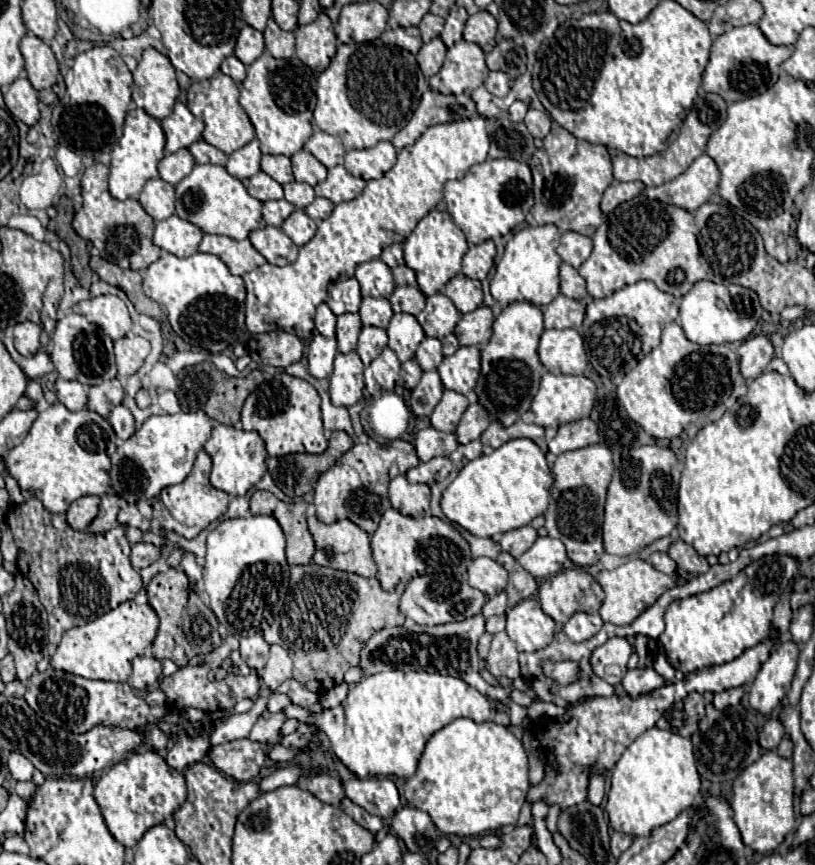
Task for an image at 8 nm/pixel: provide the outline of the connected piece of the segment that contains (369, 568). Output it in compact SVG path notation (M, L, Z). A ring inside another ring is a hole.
M311 516L307 520L309 520L309 532L317 544L317 552L313 556L315 564L329 566L335 570L353 572L359 576L375 576L377 574L377 564L373 562L373 556L371 556L369 534L363 532L357 524L353 524L351 520L339 520L335 524L323 524L315 516Z

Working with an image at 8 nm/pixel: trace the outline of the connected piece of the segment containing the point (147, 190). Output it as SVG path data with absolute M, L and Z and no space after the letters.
M153 178L143 186L139 202L155 222L165 220L175 212L175 188L161 178Z

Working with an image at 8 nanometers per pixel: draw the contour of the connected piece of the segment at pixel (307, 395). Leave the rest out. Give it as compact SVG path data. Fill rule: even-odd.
M279 372L273 380L263 382L251 392L241 410L243 430L255 430L263 438L269 456L287 456L295 452L321 454L327 448L327 438L321 422L321 400L317 390L295 376Z

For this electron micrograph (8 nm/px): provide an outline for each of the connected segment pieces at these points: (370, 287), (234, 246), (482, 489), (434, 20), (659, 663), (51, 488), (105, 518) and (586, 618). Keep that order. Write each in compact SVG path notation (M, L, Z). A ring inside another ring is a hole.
M379 258L361 264L355 272L355 278L361 284L361 294L363 296L389 298L395 290L395 280L393 280L391 268Z
M205 234L199 246L201 252L209 252L219 256L227 268L231 270L231 274L243 276L251 270L255 270L257 266L265 264L267 260L253 248L253 244L249 240L233 240L227 236L215 236L215 234Z
M517 438L517 440L505 442L501 448L491 449L491 452L479 456L477 460L471 460L449 484L449 488L443 492L441 508L451 522L463 526L473 536L489 538L495 534L503 534L503 532L527 526L535 516L541 516L547 510L547 504L551 498L551 486L553 486L553 472L547 466L543 450L529 438Z
M431 12L425 14L423 20L421 20L421 24L419 24L419 30L421 30L421 38L423 38L423 42L429 42L431 38L439 36L441 30L443 30L443 24L445 24L445 20L443 20L441 16L435 16L435 14L431 14Z
M664 654L657 656L657 660L655 660L653 668L655 668L655 670L657 670L657 674L661 674L667 682L671 682L671 680L675 678L675 668L667 662L667 658L665 658Z
M61 402L39 412L25 440L9 450L7 468L23 492L35 494L49 512L67 512L69 504L81 496L103 496L109 492L109 444L115 442L111 424L97 412L71 412Z
M107 494L101 498L101 506L99 506L99 514L93 520L93 524L89 526L89 532L93 534L103 534L111 528L115 528L117 522L117 512L119 512L119 498L117 494Z
M577 612L571 616L571 620L563 626L563 632L569 636L571 642L585 642L593 638L603 626L603 620L599 614L585 614Z

